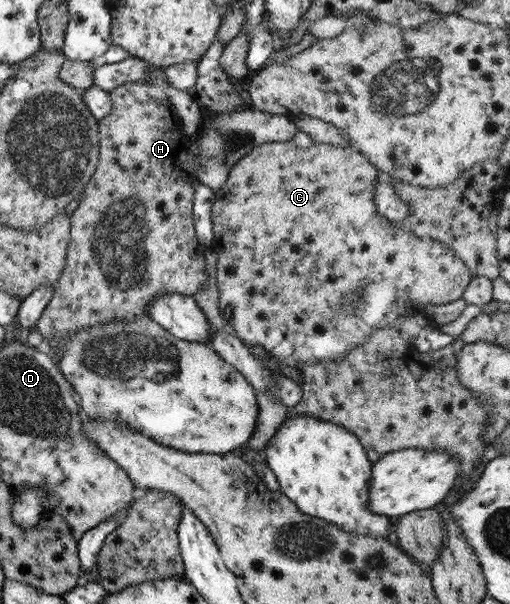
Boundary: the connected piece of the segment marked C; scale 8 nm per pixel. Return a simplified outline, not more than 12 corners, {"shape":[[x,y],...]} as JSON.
{"shape":[[259,144],[211,205],[220,315],[282,367],[471,274],[353,147]]}

